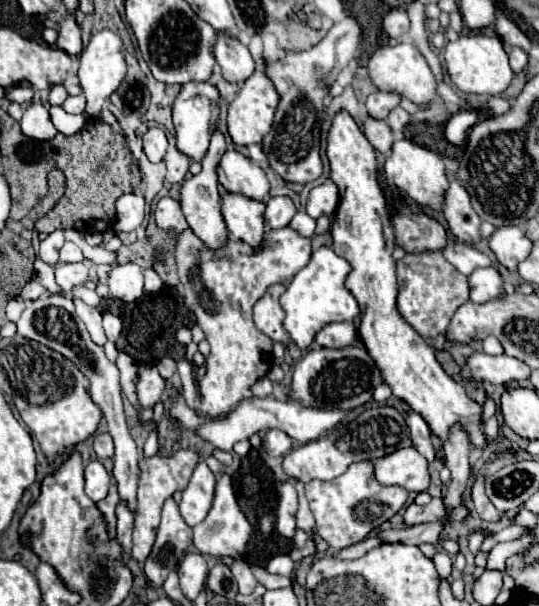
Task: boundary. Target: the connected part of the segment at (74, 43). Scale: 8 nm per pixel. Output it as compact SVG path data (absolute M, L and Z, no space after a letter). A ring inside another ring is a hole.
M66 18L60 24L60 34L58 34L58 42L56 46L60 50L64 50L70 56L78 56L82 52L82 36L80 36L80 26L74 18Z

